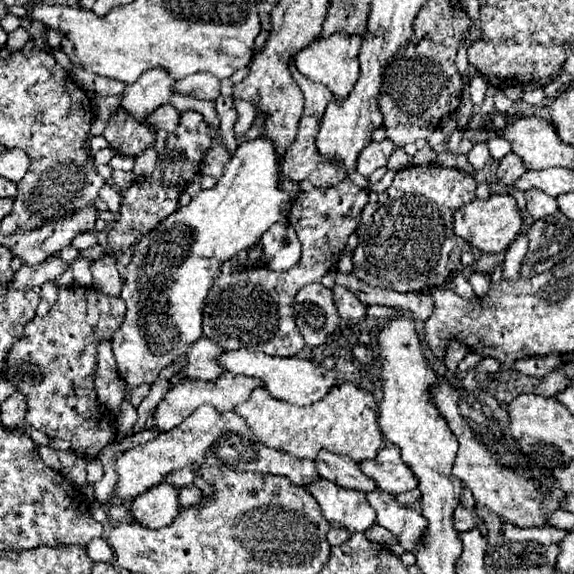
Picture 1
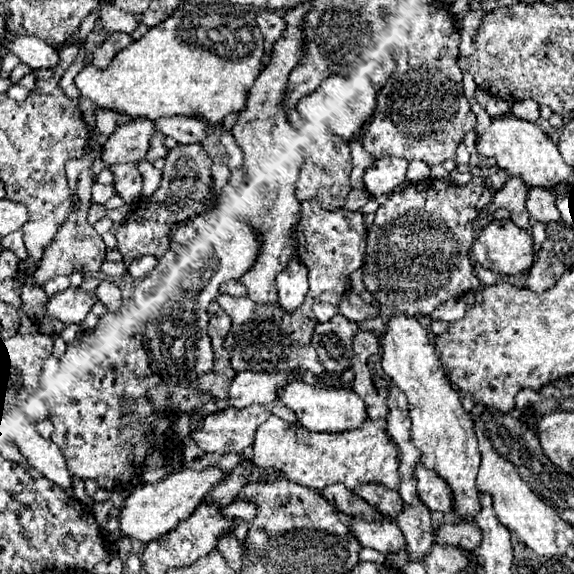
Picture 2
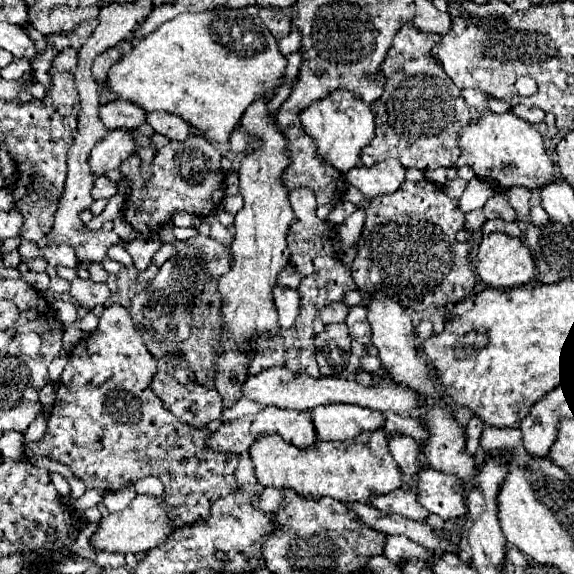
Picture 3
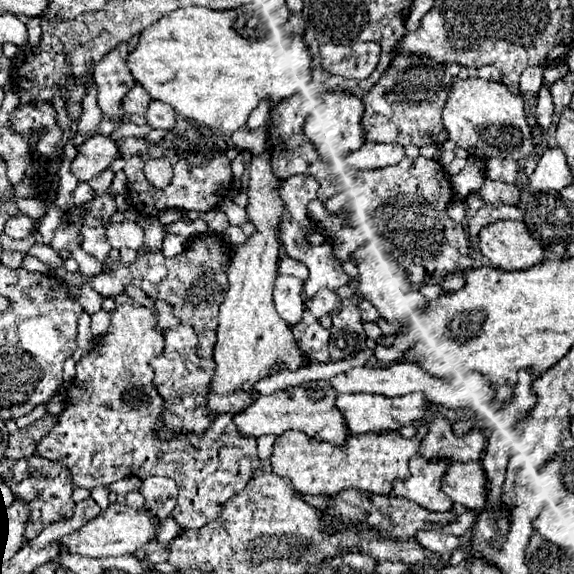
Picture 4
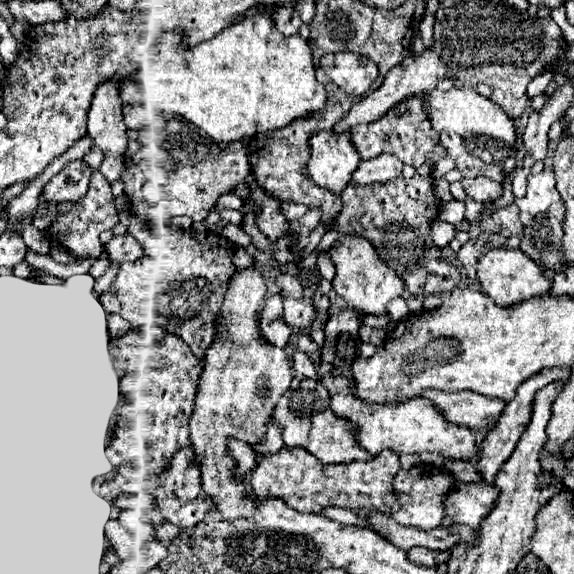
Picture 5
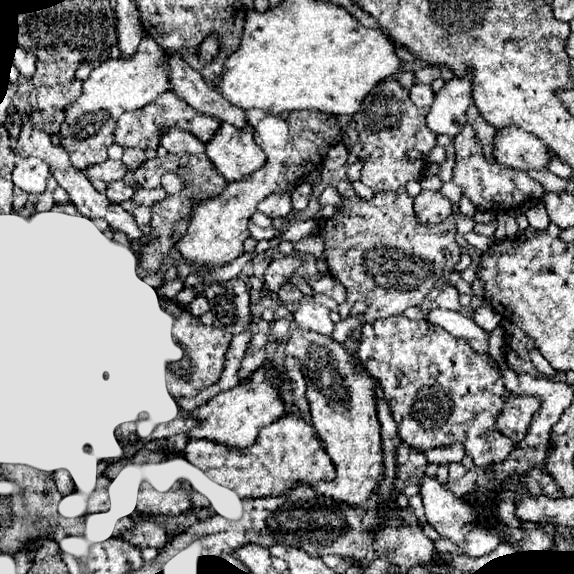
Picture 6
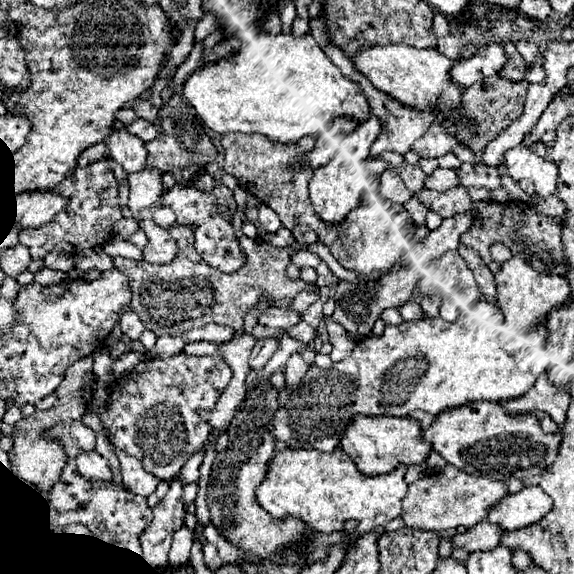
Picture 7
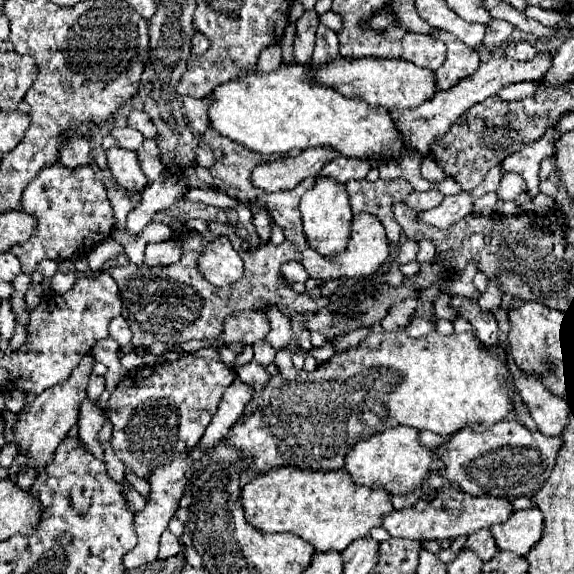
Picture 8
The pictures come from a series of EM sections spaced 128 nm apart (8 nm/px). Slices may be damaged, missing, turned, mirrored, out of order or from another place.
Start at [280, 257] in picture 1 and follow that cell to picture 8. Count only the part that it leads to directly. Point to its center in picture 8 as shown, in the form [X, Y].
[440, 384]

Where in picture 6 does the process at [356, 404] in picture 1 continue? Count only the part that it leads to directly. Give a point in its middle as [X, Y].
[287, 453]

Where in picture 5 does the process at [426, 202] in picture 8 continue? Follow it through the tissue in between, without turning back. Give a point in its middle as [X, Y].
[479, 189]

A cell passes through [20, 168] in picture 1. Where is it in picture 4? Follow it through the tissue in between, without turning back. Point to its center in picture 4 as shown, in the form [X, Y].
[22, 226]

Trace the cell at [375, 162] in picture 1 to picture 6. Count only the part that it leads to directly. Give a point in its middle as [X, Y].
[174, 140]

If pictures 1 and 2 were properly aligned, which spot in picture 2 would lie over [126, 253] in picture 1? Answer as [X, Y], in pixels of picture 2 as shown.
[135, 291]

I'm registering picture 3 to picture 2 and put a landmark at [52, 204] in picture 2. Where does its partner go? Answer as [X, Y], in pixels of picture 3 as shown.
[55, 201]

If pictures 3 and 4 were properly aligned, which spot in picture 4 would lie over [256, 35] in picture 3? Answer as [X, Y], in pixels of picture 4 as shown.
[260, 21]

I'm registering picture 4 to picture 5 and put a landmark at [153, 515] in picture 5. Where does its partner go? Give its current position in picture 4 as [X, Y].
[168, 510]

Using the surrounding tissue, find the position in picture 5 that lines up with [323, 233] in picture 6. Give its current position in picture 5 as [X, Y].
[247, 261]

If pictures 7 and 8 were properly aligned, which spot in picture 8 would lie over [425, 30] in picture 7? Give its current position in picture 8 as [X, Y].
[427, 49]

